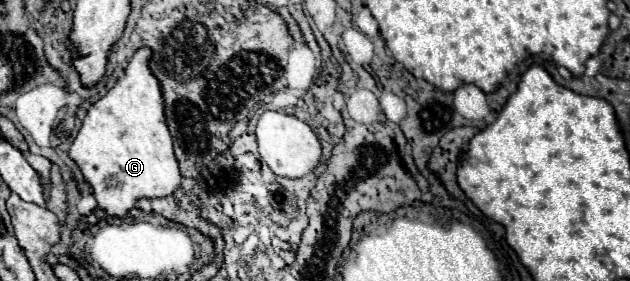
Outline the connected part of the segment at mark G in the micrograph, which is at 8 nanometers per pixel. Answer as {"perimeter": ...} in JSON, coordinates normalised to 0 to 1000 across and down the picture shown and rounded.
{"perimeter":[[[222,171],[210,199],[184,306],[146,370],[108,541],[168,769],[197,776],[219,712],[270,698],[286,662],[286,605],[260,427],[254,299],[235,256],[238,199],[235,171]]]}

